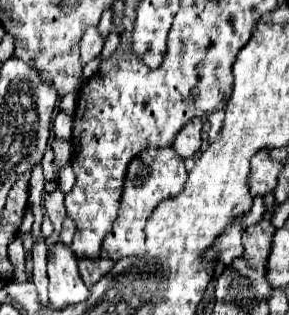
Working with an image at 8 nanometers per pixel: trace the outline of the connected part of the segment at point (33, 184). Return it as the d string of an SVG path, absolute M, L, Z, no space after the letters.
M41 164L32 169L31 179L29 184L29 202L32 204L31 210L34 214L33 229L31 235L33 239L43 237L41 225L43 221L42 194L44 192L45 179Z

